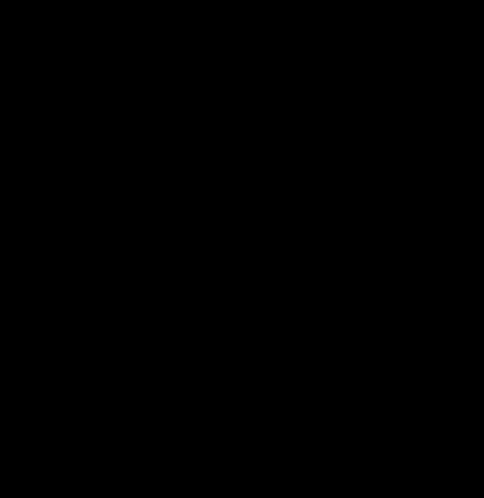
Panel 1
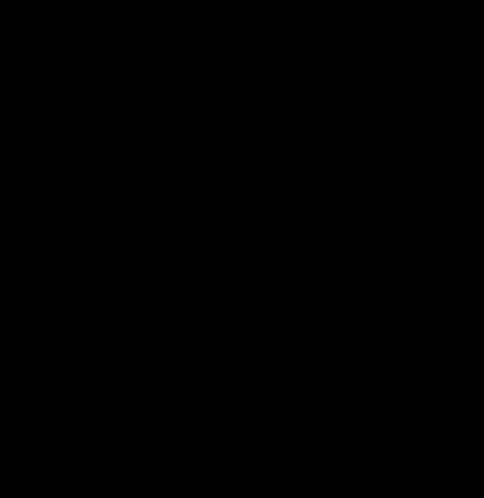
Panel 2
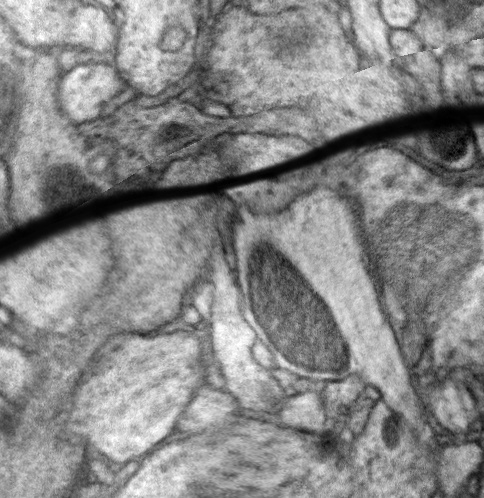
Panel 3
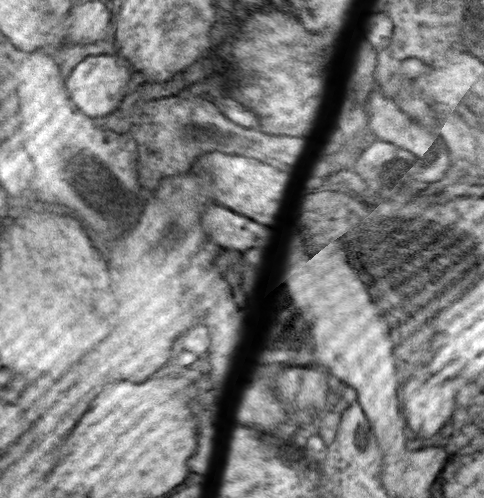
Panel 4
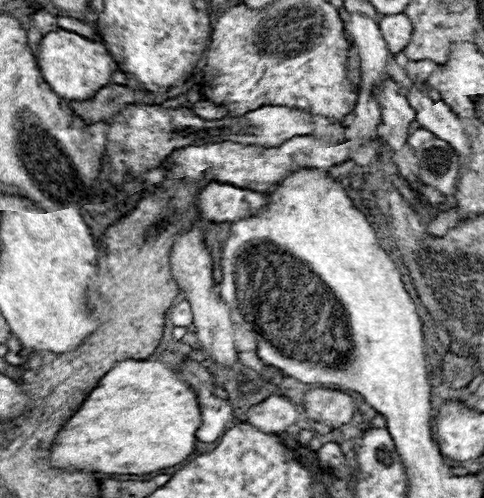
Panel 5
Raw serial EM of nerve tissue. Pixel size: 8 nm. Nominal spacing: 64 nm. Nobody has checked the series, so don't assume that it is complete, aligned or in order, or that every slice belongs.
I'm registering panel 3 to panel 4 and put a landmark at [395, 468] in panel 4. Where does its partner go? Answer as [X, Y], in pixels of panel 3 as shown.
[425, 462]

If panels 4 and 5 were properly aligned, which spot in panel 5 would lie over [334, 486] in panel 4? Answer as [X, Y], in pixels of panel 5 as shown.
[350, 494]

